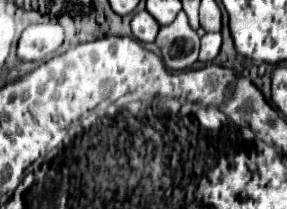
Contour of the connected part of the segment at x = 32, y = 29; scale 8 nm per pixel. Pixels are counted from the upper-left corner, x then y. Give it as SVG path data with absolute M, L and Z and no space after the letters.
M34 24L28 26L18 42L16 56L22 62L38 62L52 54L64 40L64 30L60 24Z

